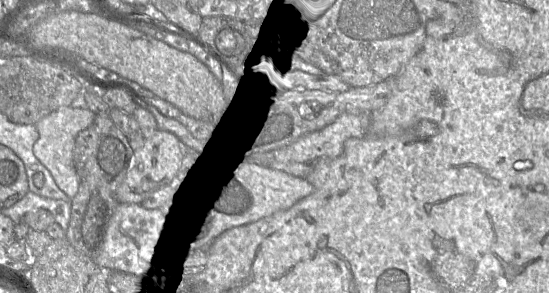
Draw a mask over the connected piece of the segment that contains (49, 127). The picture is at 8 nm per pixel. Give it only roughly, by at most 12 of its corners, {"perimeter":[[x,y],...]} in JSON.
{"perimeter":[[63,106],[35,124],[33,153],[71,199],[79,190],[75,140],[88,108]]}

